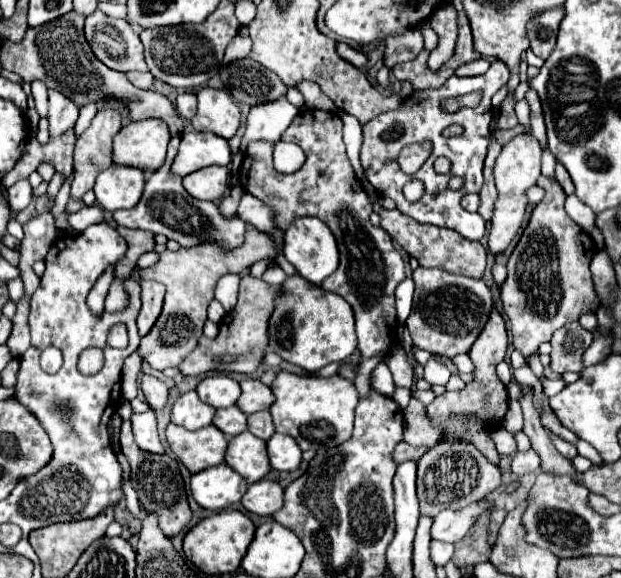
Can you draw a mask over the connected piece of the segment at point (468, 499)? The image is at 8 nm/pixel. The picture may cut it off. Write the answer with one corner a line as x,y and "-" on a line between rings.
442,441
418,461
418,499
422,515
438,515
442,509
460,509
488,497
502,485
502,471
490,463
472,443

